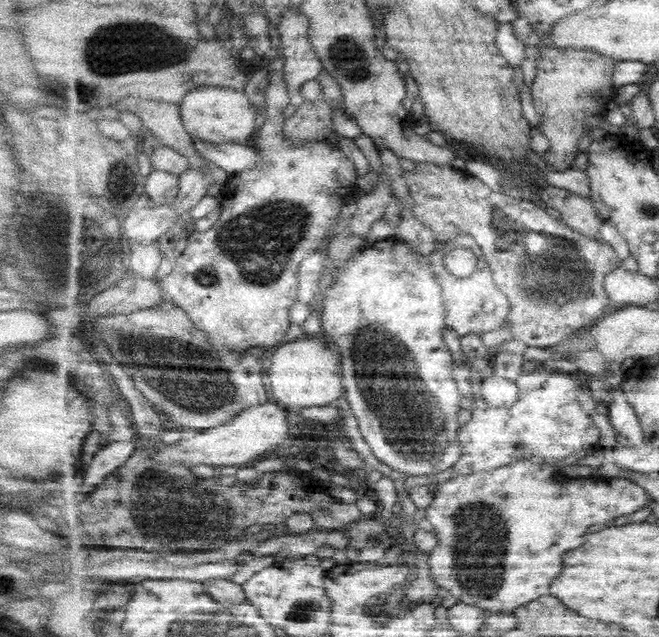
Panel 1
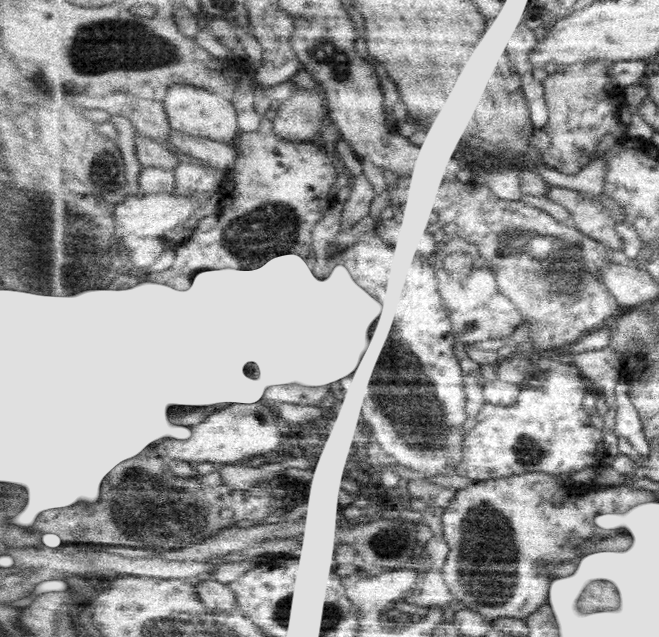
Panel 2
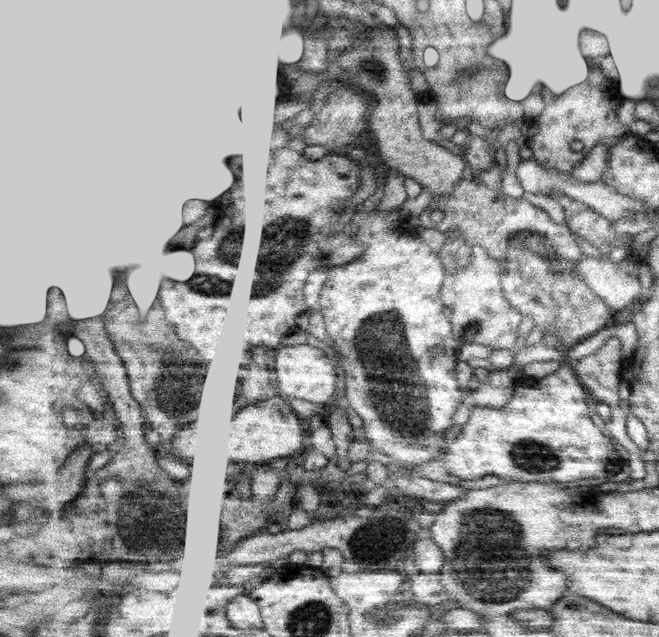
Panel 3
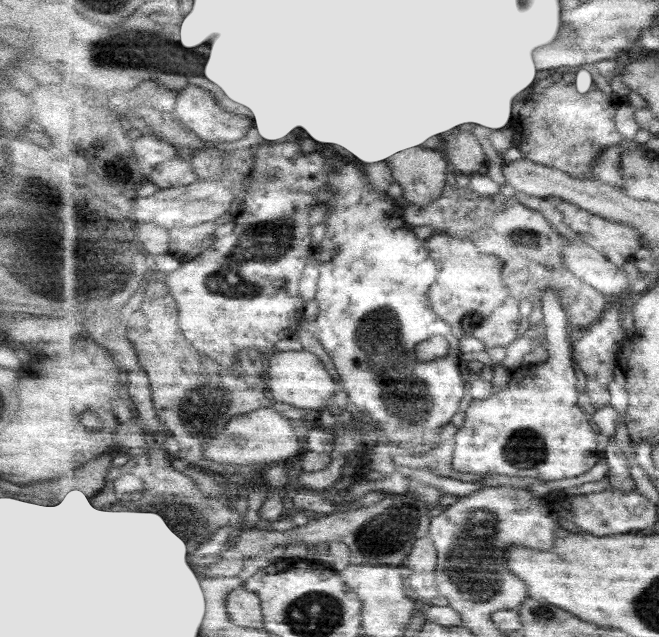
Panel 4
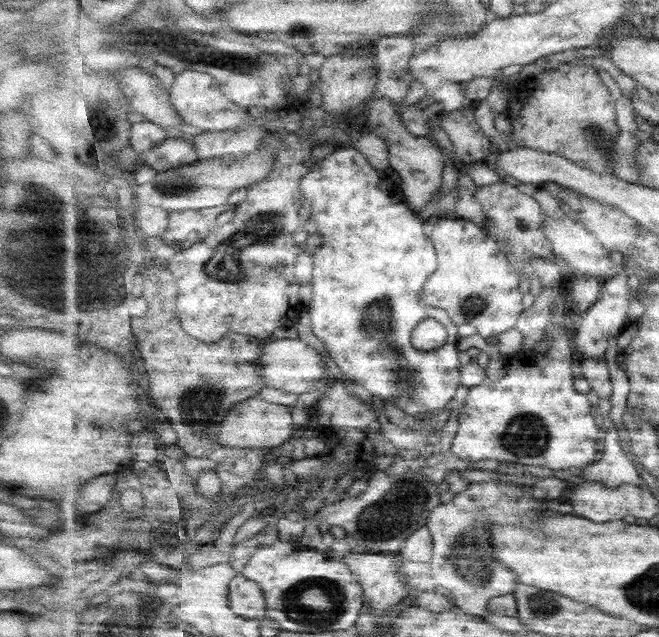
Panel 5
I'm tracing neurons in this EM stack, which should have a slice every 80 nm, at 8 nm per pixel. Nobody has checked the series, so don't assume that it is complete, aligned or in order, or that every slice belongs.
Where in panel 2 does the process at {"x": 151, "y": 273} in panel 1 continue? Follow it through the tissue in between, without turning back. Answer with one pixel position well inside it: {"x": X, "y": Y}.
{"x": 144, "y": 252}

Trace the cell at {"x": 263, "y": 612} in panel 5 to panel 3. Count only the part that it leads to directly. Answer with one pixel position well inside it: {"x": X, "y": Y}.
{"x": 244, "y": 613}

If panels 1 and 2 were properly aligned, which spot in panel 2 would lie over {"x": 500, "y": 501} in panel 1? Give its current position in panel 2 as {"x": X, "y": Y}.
{"x": 509, "y": 508}

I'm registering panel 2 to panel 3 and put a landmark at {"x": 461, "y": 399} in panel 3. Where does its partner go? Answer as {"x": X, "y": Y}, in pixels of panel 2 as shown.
{"x": 467, "y": 395}

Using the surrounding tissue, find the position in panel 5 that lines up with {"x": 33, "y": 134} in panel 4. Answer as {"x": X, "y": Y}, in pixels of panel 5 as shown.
{"x": 35, "y": 147}

